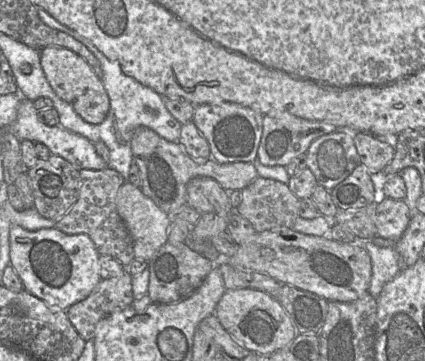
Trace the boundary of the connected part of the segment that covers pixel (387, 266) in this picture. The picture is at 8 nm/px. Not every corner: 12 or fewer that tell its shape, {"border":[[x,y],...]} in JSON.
{"border":[[372,242],[368,292],[377,299],[383,286],[402,271],[394,247]]}

